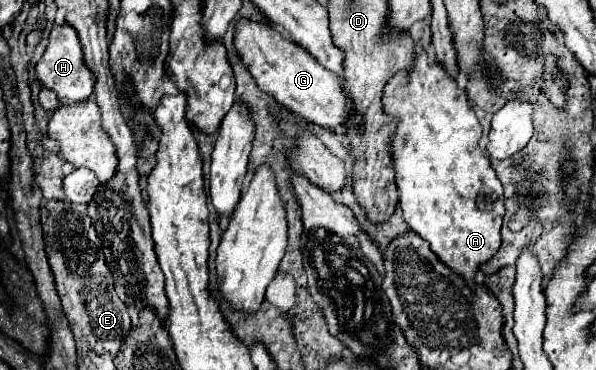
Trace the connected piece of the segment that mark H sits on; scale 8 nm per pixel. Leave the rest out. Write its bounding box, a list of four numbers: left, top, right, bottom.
[36,25,96,105]

